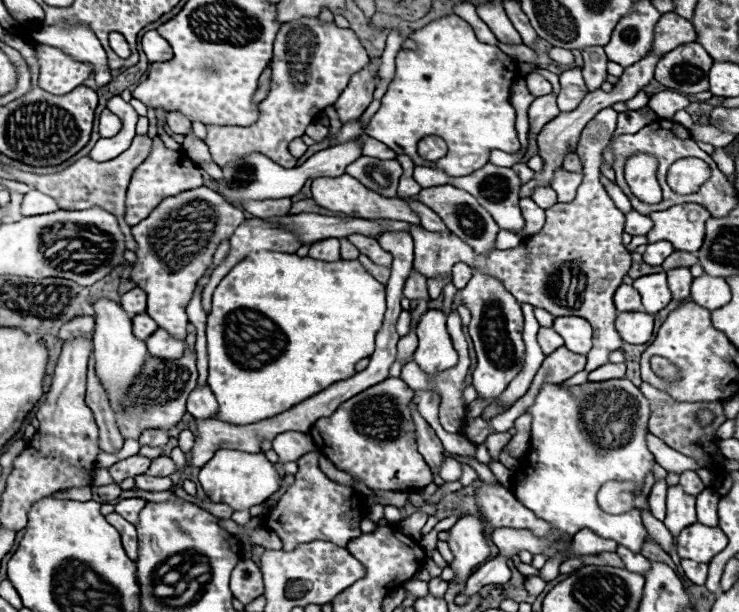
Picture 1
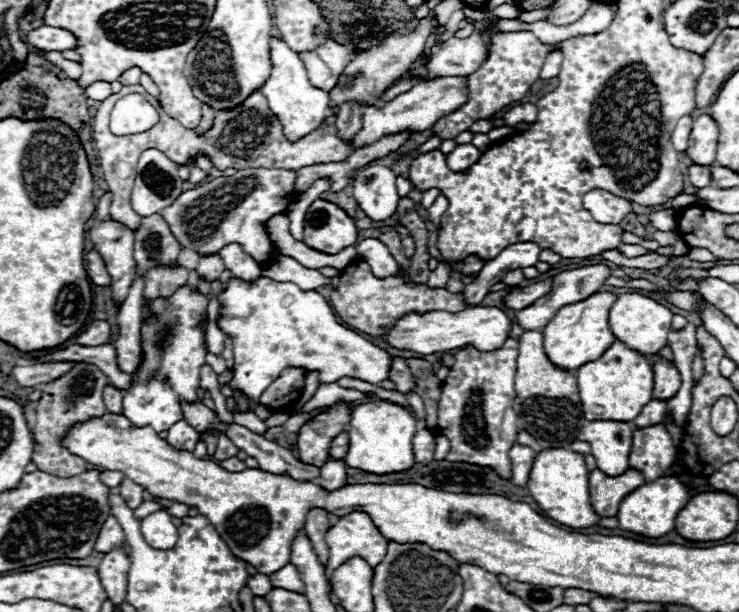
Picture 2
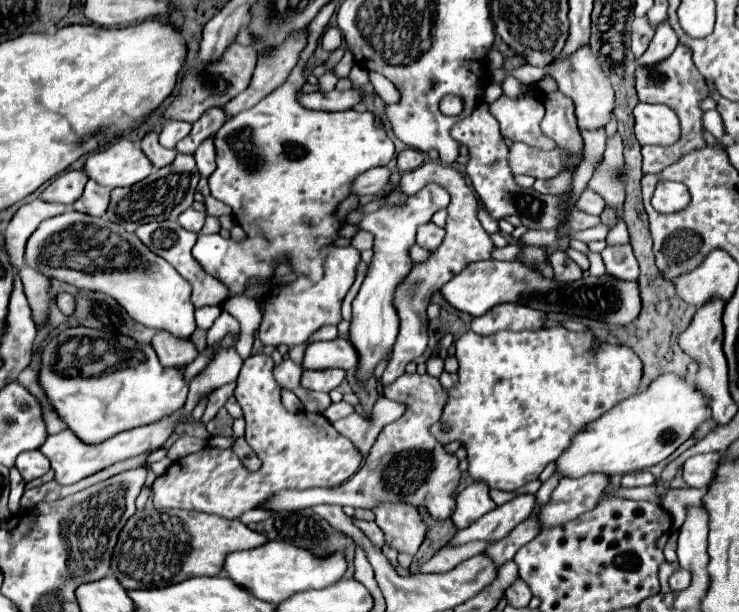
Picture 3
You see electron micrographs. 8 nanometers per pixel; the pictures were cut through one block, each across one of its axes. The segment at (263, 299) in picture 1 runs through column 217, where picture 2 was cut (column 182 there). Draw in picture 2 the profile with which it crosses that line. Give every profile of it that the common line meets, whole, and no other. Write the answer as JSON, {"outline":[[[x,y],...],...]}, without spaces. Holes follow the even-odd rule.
{"outline":[[[188,286],[176,290],[172,298],[158,298],[152,304],[154,310],[160,312],[160,318],[142,324],[146,360],[140,370],[132,374],[132,388],[124,392],[124,416],[128,416],[134,426],[152,426],[156,432],[168,430],[168,426],[184,418],[180,400],[196,400],[200,366],[206,356],[200,328],[200,316],[206,314],[206,304],[208,298],[200,292],[190,292]],[[164,376],[168,376],[168,384],[162,382]]]}

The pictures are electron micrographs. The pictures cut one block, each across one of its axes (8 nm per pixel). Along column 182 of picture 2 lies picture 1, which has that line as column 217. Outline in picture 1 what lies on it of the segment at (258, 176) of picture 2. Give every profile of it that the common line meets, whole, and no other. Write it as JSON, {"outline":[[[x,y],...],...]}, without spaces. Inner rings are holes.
{"outline":[[[200,186],[196,190],[186,190],[184,194],[164,198],[164,202],[160,202],[156,210],[152,210],[148,218],[144,218],[144,222],[132,226],[132,236],[136,240],[136,262],[130,264],[130,280],[136,282],[136,286],[148,294],[148,316],[154,318],[156,324],[164,328],[168,334],[182,340],[186,338],[186,324],[188,324],[186,306],[192,300],[196,282],[212,264],[214,250],[222,242],[230,240],[234,230],[244,220],[246,220],[244,212],[240,208],[226,202],[220,194],[216,194],[216,190],[208,186]]]}

